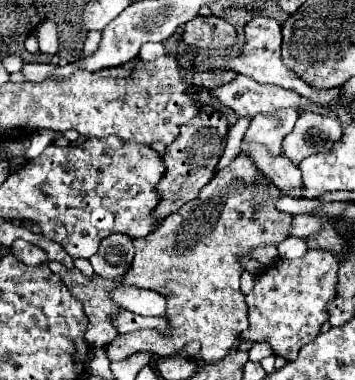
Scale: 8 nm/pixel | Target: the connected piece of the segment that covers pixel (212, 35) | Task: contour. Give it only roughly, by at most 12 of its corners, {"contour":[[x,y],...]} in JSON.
{"contour":[[217,16],[185,24],[183,40],[195,48],[235,44],[235,28]]}

